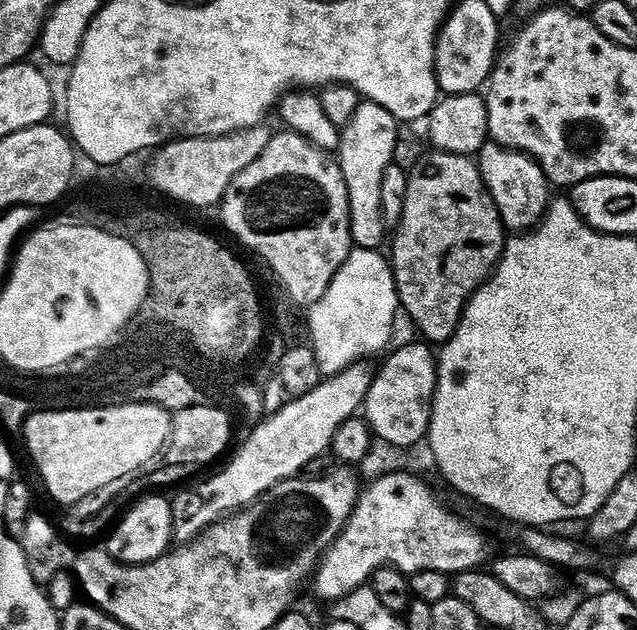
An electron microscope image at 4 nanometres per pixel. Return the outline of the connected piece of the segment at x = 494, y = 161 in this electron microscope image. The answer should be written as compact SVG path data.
M487 147L478 154L477 164L483 182L487 184L487 190L499 208L499 214L508 230L534 230L548 216L553 205L553 182L534 157L530 157L528 153L519 153L515 149Z

